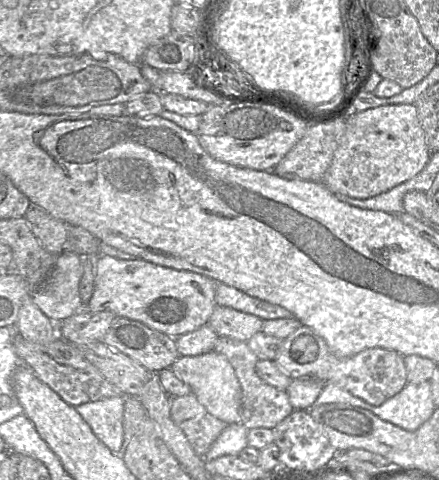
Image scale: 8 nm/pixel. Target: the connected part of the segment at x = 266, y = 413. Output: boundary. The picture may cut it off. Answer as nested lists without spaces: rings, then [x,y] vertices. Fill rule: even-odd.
[[[221,336],[218,338],[213,351],[224,355],[235,371],[241,386],[240,422],[248,430],[253,428],[272,429],[293,412],[294,408],[287,393],[259,378],[255,370],[258,358],[246,342]]]

